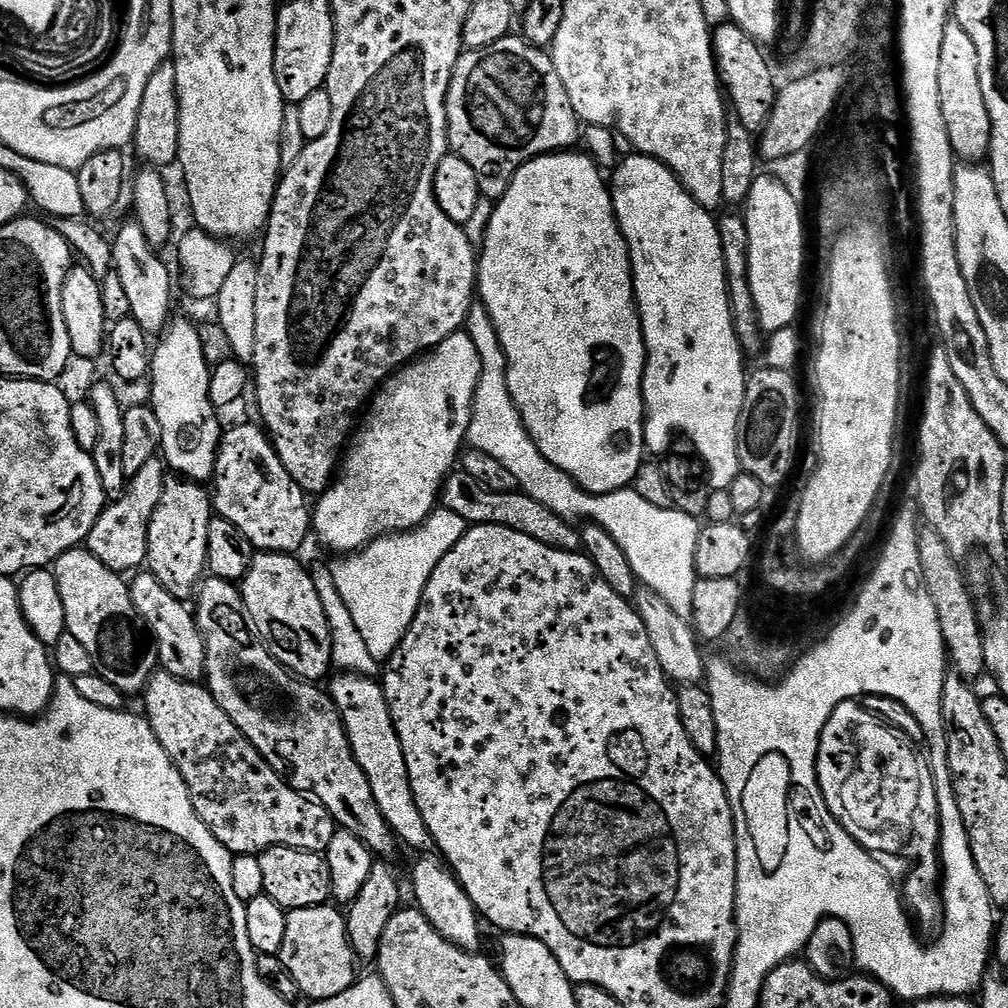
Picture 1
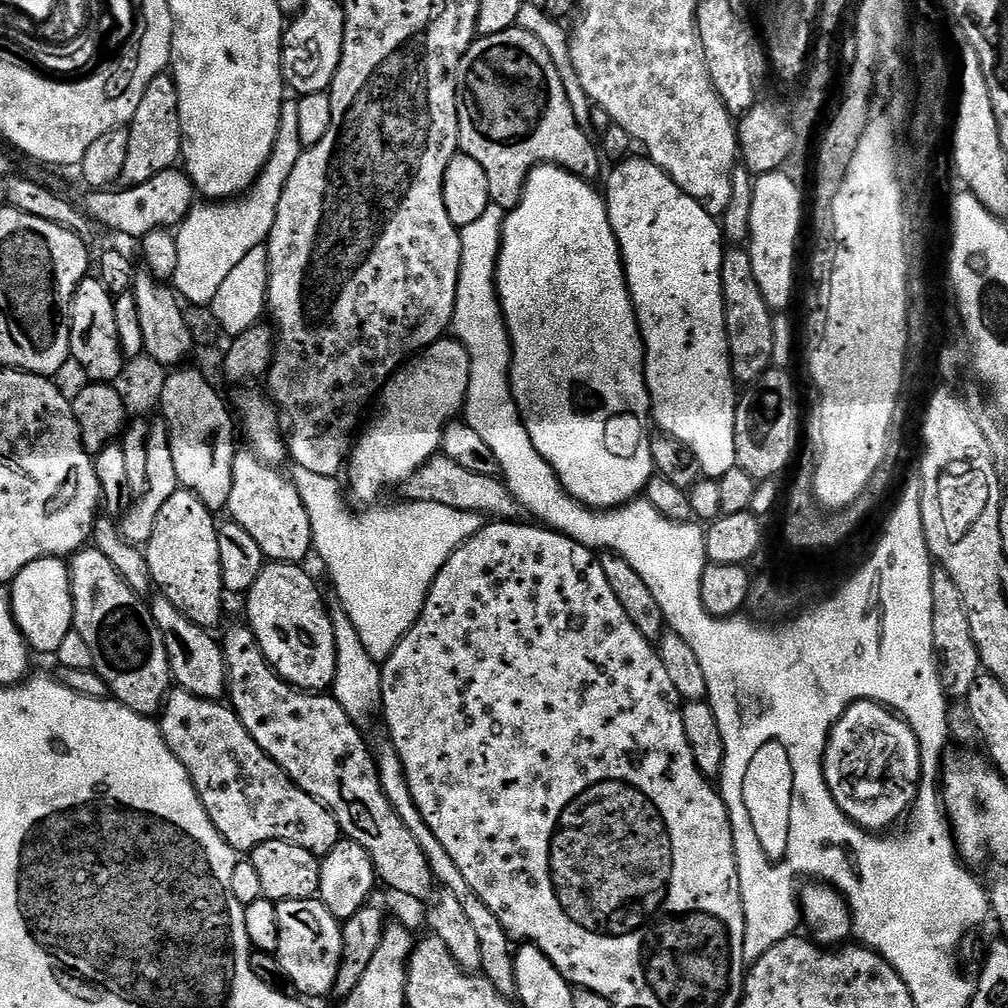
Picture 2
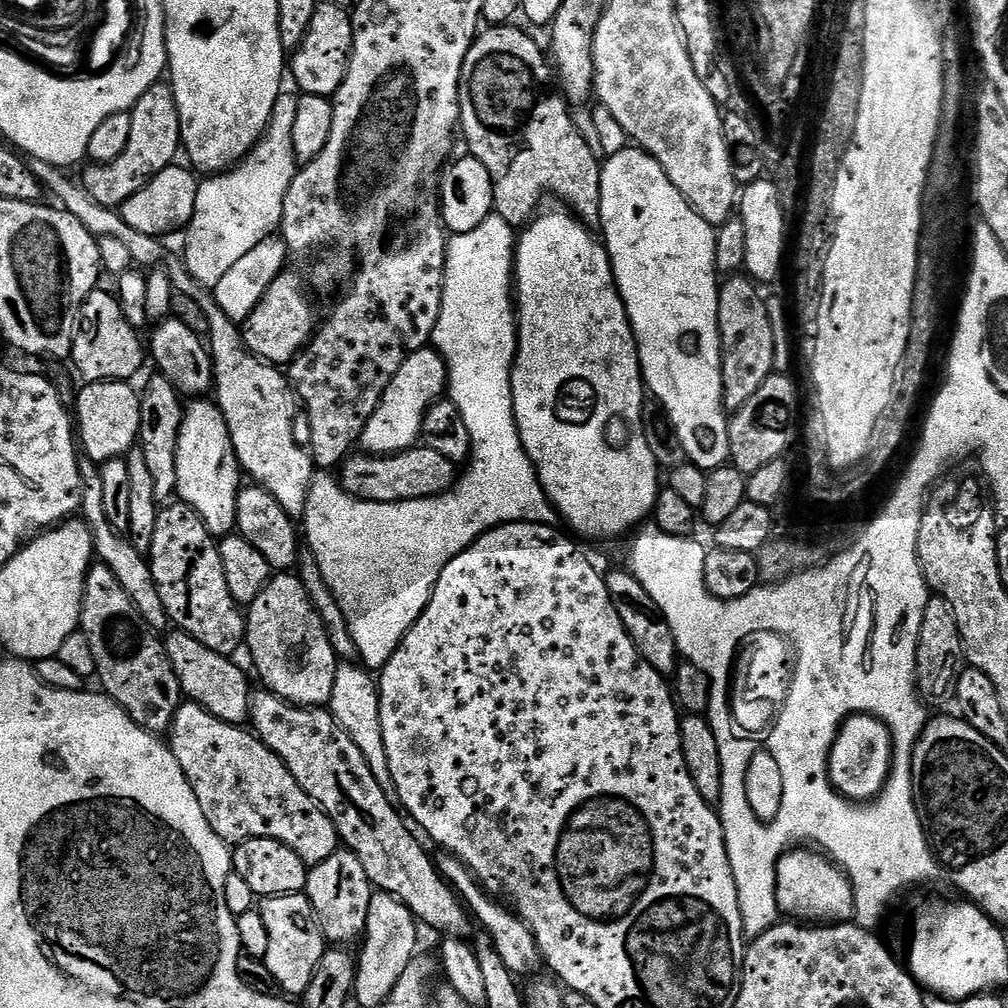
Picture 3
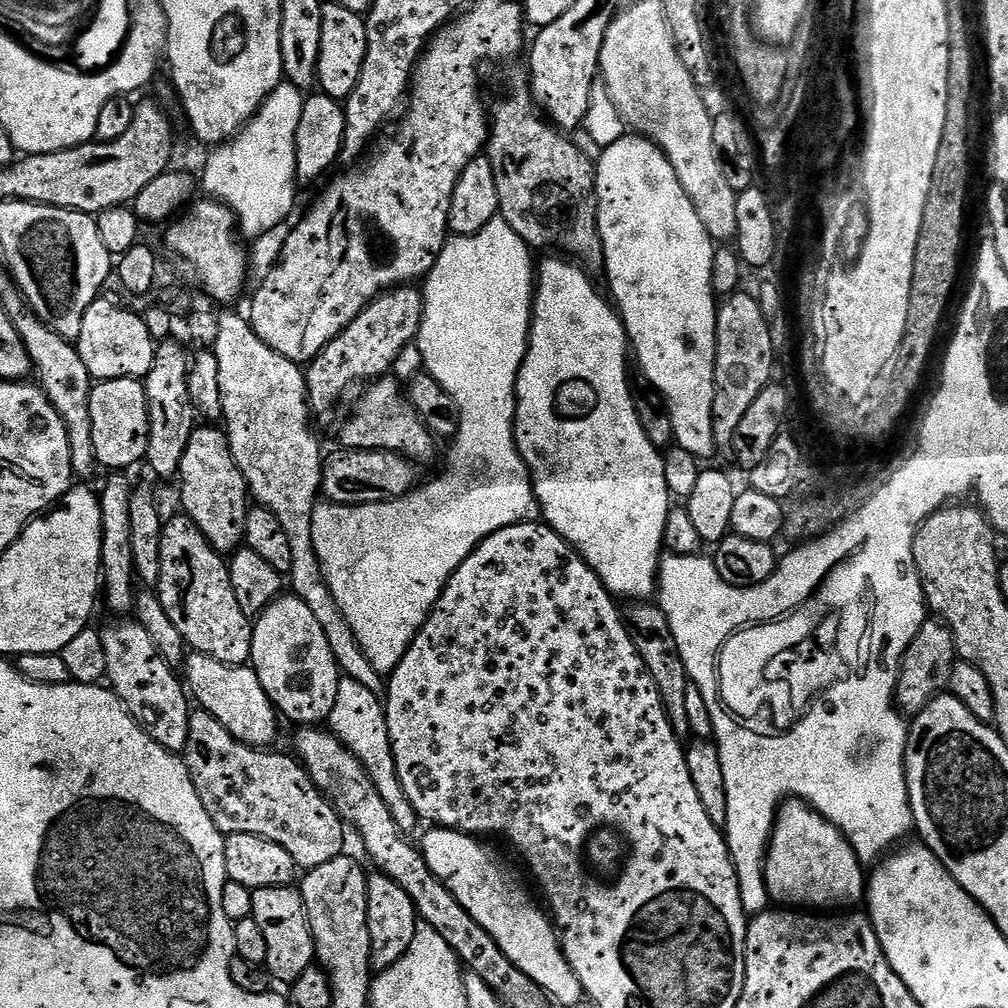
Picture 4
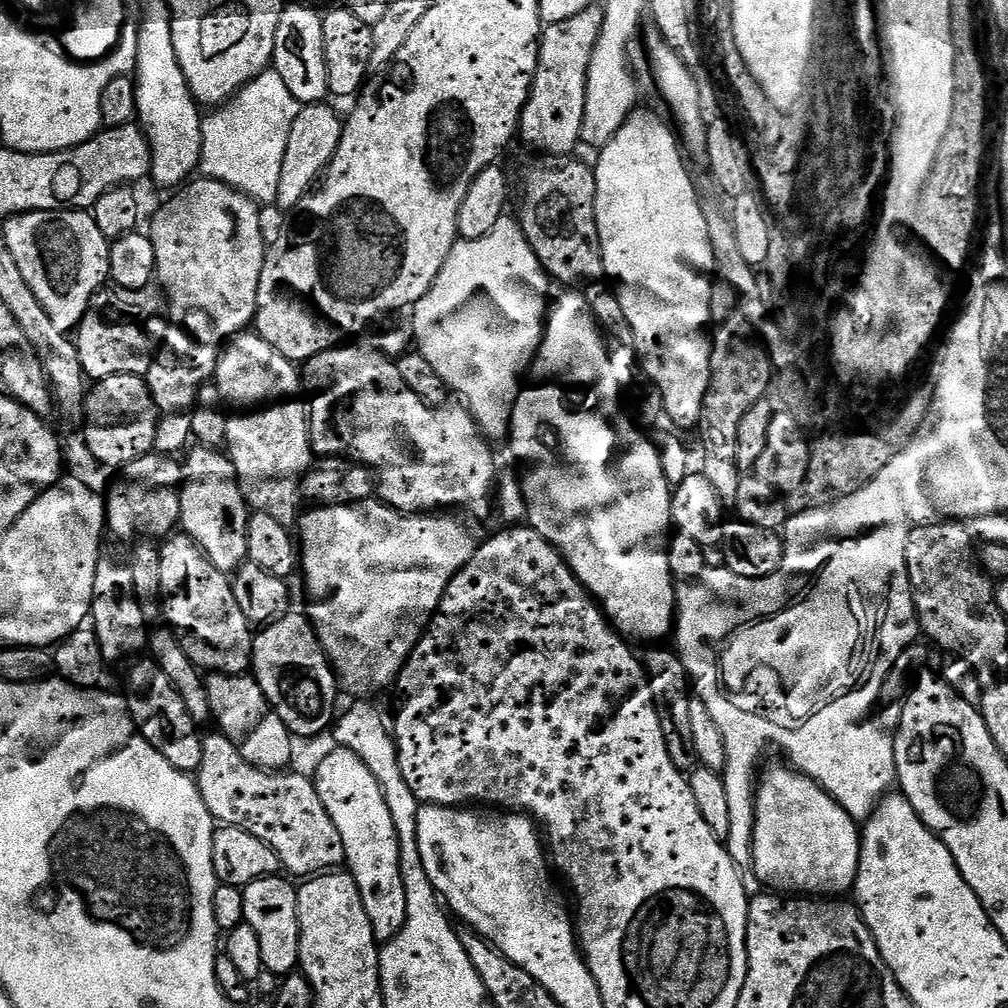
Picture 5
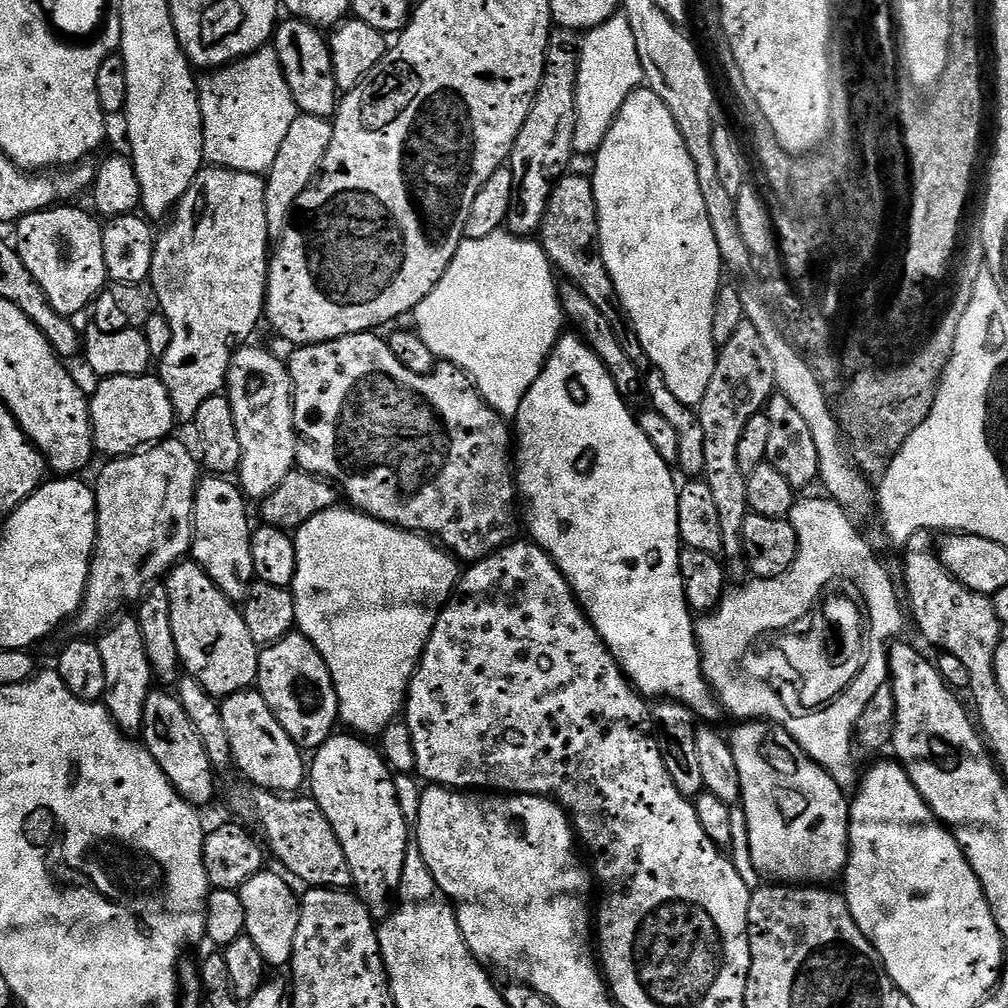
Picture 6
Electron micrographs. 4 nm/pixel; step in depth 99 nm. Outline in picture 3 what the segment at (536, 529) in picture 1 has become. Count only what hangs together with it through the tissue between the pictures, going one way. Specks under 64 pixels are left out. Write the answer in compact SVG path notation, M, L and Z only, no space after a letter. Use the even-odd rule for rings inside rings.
M413 446L405 452L378 456L375 454L349 455L338 468L340 485L359 500L369 500L379 504L393 504L399 500L417 500L441 496L448 491L458 479L458 468L438 454L438 450L430 450L426 446Z

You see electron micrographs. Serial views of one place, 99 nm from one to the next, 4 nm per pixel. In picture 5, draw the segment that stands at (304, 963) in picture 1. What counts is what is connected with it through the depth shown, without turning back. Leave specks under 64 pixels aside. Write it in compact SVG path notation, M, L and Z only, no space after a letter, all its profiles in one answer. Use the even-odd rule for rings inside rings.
M283 875L264 876L258 882L250 882L243 888L244 923L258 934L262 945L262 962L265 973L273 972L276 978L283 978L297 971L300 963L300 923L298 922L297 885Z

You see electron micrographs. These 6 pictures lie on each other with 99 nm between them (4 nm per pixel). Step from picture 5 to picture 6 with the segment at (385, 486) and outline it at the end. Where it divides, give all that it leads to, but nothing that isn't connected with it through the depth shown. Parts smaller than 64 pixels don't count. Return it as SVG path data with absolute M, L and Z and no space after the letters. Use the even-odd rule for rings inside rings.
M375 331L359 332L342 338L334 338L321 344L306 344L295 349L292 357L287 357L288 373L292 379L292 405L294 406L294 426L296 435L303 442L296 446L296 463L299 471L309 472L336 485L341 493L348 495L347 503L355 511L364 512L387 524L395 524L407 532L419 532L429 538L435 538L447 551L456 557L457 561L475 562L484 560L492 552L503 548L505 544L513 543L512 531L516 528L518 512L512 509L518 500L516 482L514 479L514 440L505 417L497 416L496 412L480 396L472 379L458 366L437 363L427 376L414 374L414 370L406 370L402 362L392 353L387 339Z

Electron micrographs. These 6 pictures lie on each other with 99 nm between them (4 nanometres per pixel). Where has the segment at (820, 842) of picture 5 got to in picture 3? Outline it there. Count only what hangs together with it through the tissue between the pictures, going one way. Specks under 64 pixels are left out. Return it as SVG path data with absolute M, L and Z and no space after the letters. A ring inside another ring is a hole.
M793 850L780 859L776 868L776 901L785 917L812 926L847 924L856 914L856 898L848 874L816 850Z

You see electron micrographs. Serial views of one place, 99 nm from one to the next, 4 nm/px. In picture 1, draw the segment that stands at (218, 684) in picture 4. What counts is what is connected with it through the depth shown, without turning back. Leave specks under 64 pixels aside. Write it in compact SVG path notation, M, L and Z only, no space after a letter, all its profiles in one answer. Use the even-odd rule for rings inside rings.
M147 570L137 571L131 577L128 589L138 614L142 614L142 618L148 623L148 629L152 631L152 637L156 639L159 667L174 674L174 678L179 680L203 681L206 646L200 628L196 625L193 609L185 601L170 594L170 590L166 590L166 586L162 586L162 582L158 582L158 578L154 578L154 574Z

